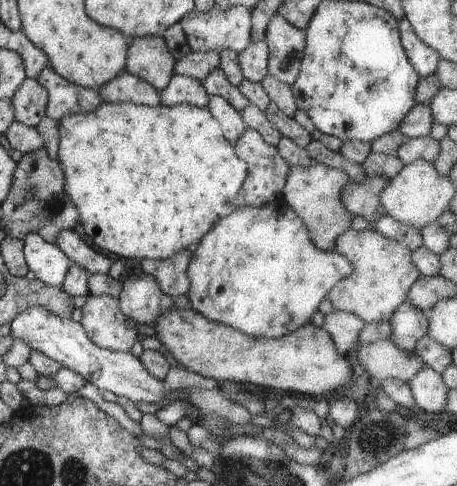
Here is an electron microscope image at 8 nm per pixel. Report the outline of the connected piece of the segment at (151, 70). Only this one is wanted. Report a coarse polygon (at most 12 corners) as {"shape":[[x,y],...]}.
{"shape":[[161,36],[130,40],[126,72],[168,87],[175,63]]}

